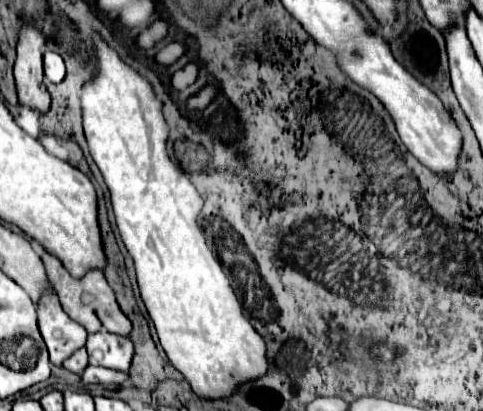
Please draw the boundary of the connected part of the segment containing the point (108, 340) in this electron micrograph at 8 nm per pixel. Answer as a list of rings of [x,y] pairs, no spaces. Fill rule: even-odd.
[[[111,332],[89,334],[87,352],[91,366],[103,366],[127,372],[133,358],[133,342],[125,336],[117,336]]]

